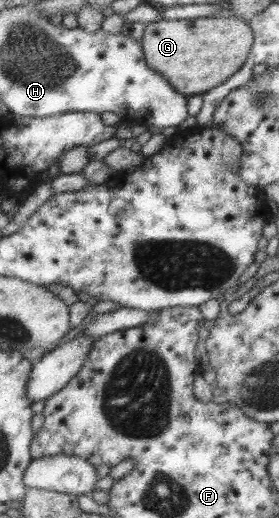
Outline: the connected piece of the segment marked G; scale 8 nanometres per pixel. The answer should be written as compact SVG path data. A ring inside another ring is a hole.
M223 16L195 20L160 20L145 25L141 46L145 64L168 80L173 90L184 96L204 94L238 71L253 44L253 31L242 18Z

